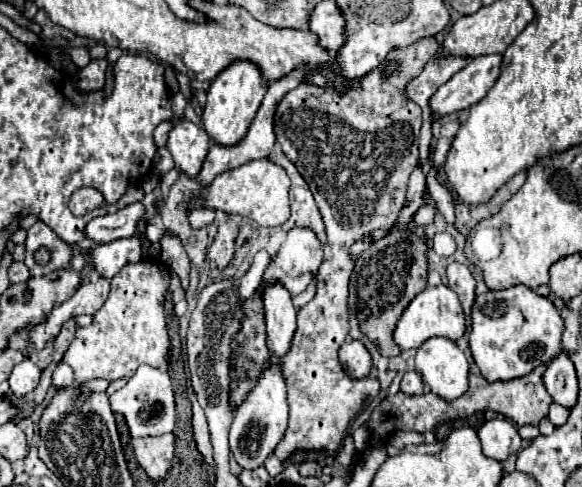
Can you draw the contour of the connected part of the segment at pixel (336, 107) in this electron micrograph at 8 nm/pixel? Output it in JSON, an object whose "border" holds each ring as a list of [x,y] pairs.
{"border":[[[434,37],[420,39],[406,49],[392,49],[386,61],[398,61],[400,71],[390,75],[388,79],[382,79],[380,71],[374,69],[366,77],[362,77],[362,81],[358,81],[358,87],[350,89],[350,93],[346,95],[338,95],[332,87],[322,89],[316,85],[298,85],[282,97],[274,113],[276,141],[280,143],[286,157],[296,165],[300,175],[306,179],[324,219],[328,245],[332,251],[332,259],[324,261],[316,275],[316,297],[298,311],[298,329],[294,333],[290,351],[282,359],[282,377],[286,377],[288,385],[290,423],[274,451],[280,461],[286,461],[286,457],[298,449],[336,453],[342,445],[342,439],[346,437],[350,421],[360,413],[364,399],[376,397],[380,391],[380,383],[370,381],[368,377],[362,381],[352,381],[338,361],[338,347],[348,337],[348,279],[354,271],[350,245],[376,229],[388,229],[396,223],[396,217],[404,205],[408,177],[418,159],[418,139],[422,125],[422,111],[414,101],[404,97],[404,87],[412,77],[422,73],[424,65],[436,53],[438,43]]]}

